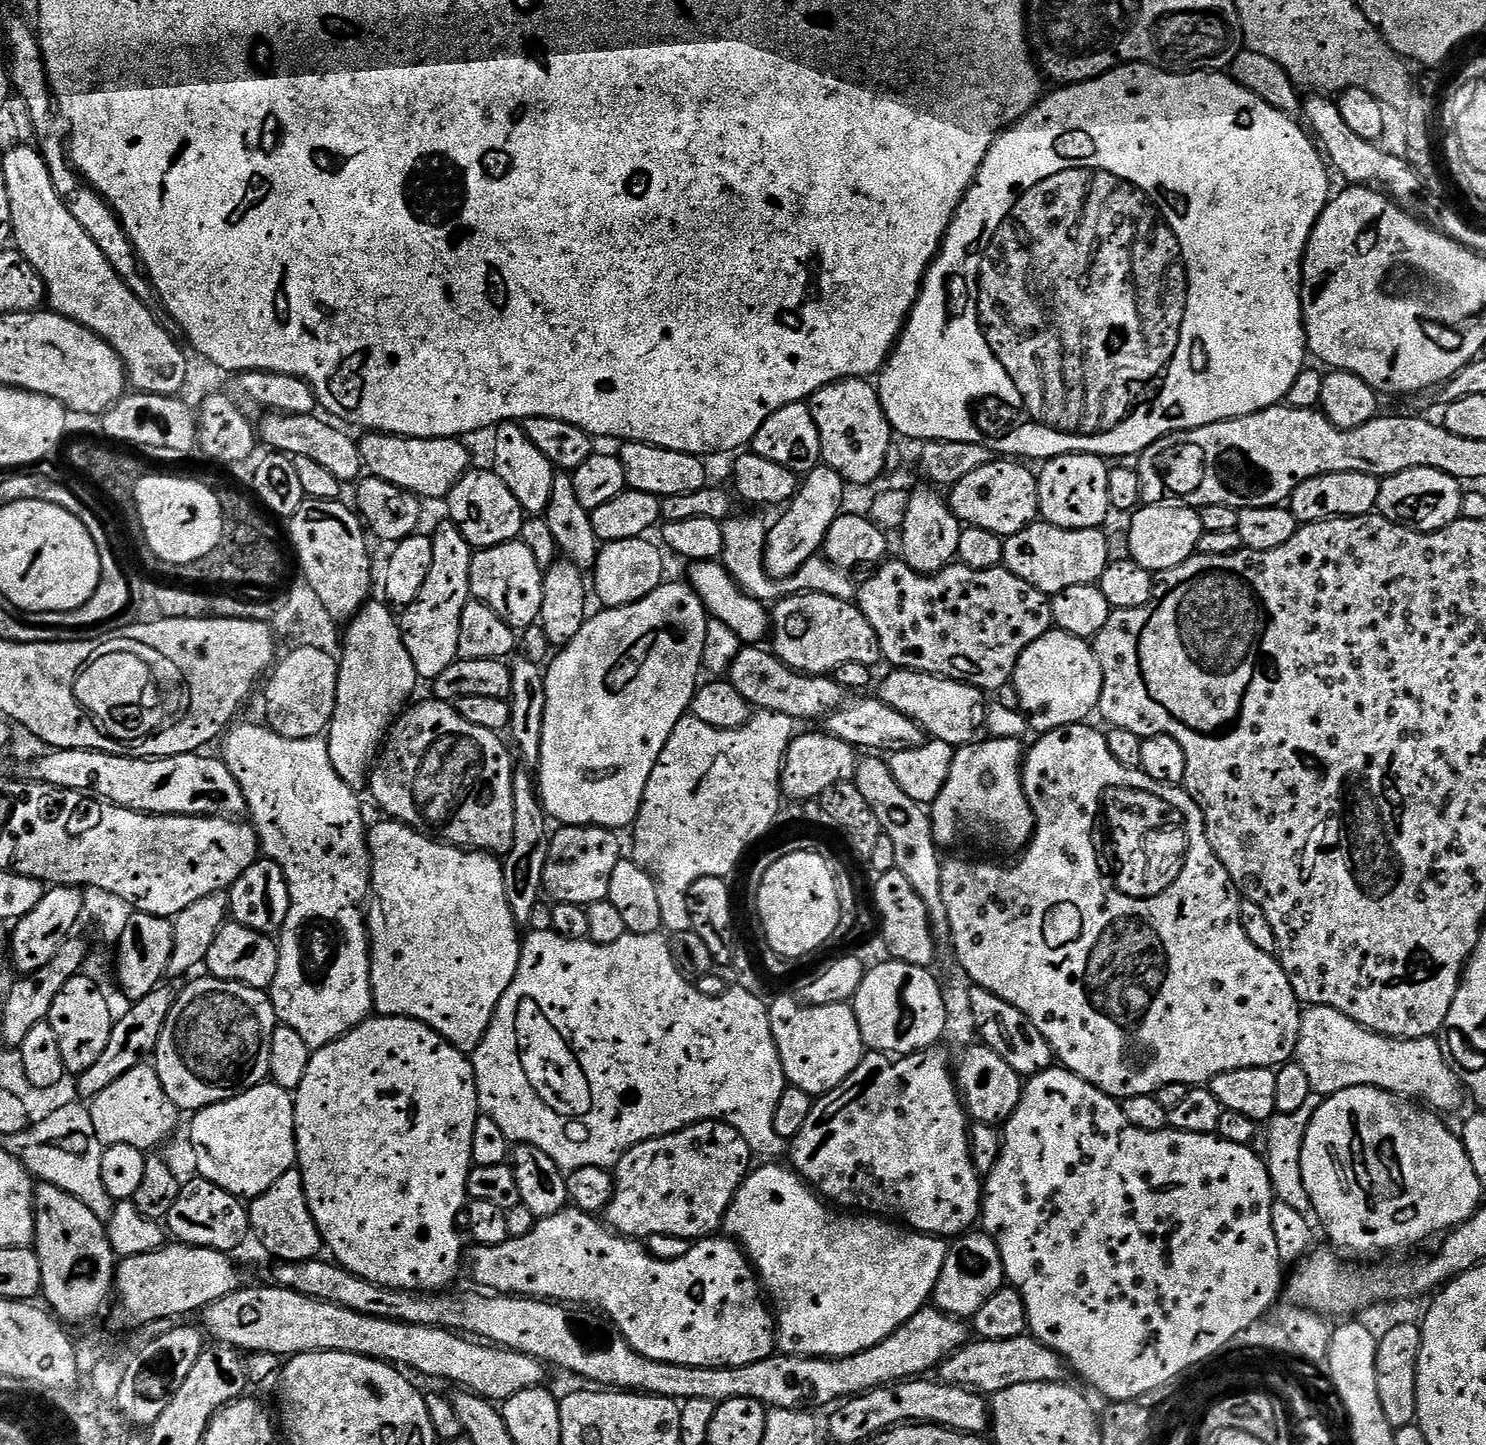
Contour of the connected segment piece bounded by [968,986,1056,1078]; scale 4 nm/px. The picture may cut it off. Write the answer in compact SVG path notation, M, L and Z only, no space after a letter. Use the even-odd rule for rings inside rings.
M972 986L969 989L968 1012L972 1015L972 1024L976 1027L977 1034L980 1035L977 1036L979 1043L994 1050L994 1054L1006 1061L1021 1078L1037 1076L1053 1067L1056 1055L1050 1042L1046 1042L1045 1036L1038 1031L1038 1026L1034 1026L1034 1022L1030 1022L1030 1018L1022 1014L1022 1010L1010 1006L1010 1002L998 998L998 994L990 994L990 990L985 988Z

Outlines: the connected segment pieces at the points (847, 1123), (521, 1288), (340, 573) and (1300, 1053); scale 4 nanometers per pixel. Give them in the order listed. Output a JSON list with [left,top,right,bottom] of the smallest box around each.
[[786,1046,982,1238],[472,1206,778,1368],[287,499,373,621],[1294,1006,1466,1114]]

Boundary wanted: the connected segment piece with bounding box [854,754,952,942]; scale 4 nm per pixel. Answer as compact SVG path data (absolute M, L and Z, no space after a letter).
M868 754L865 757L865 760L863 757L857 763L854 783L862 793L862 798L866 798L870 810L874 810L874 818L878 818L881 833L888 836L890 842L894 842L895 871L906 874L910 886L914 886L914 891L918 893L918 898L922 898L922 903L926 905L926 914L930 918L932 933L935 934L937 941L947 941L952 931L950 918L946 918L946 902L942 902L944 866L942 855L940 856L941 849L934 838L929 809L925 805L914 802L914 798L907 796L902 791L902 786L894 782L894 774L890 770L887 759L876 754Z

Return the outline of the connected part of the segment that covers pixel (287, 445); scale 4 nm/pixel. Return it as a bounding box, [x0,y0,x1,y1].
[258,414,362,482]

